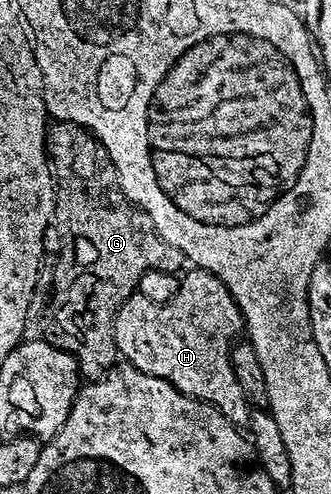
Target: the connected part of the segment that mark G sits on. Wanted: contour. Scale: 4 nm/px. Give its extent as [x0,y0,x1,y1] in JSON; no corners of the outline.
[40,121,184,379]

